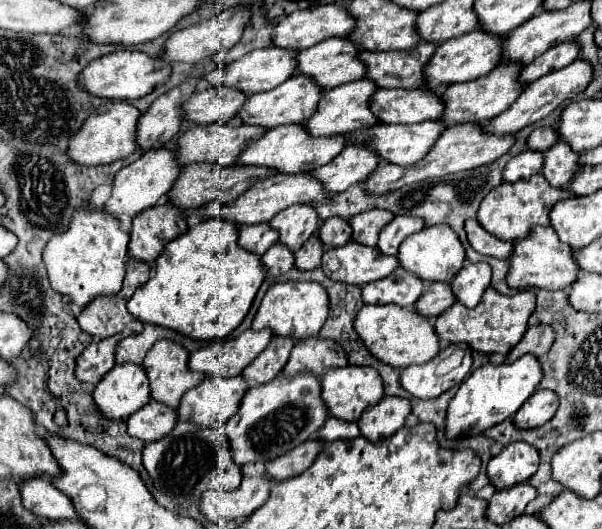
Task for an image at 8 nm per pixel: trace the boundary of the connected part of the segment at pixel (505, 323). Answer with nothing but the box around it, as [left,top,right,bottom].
[435,289,535,355]

